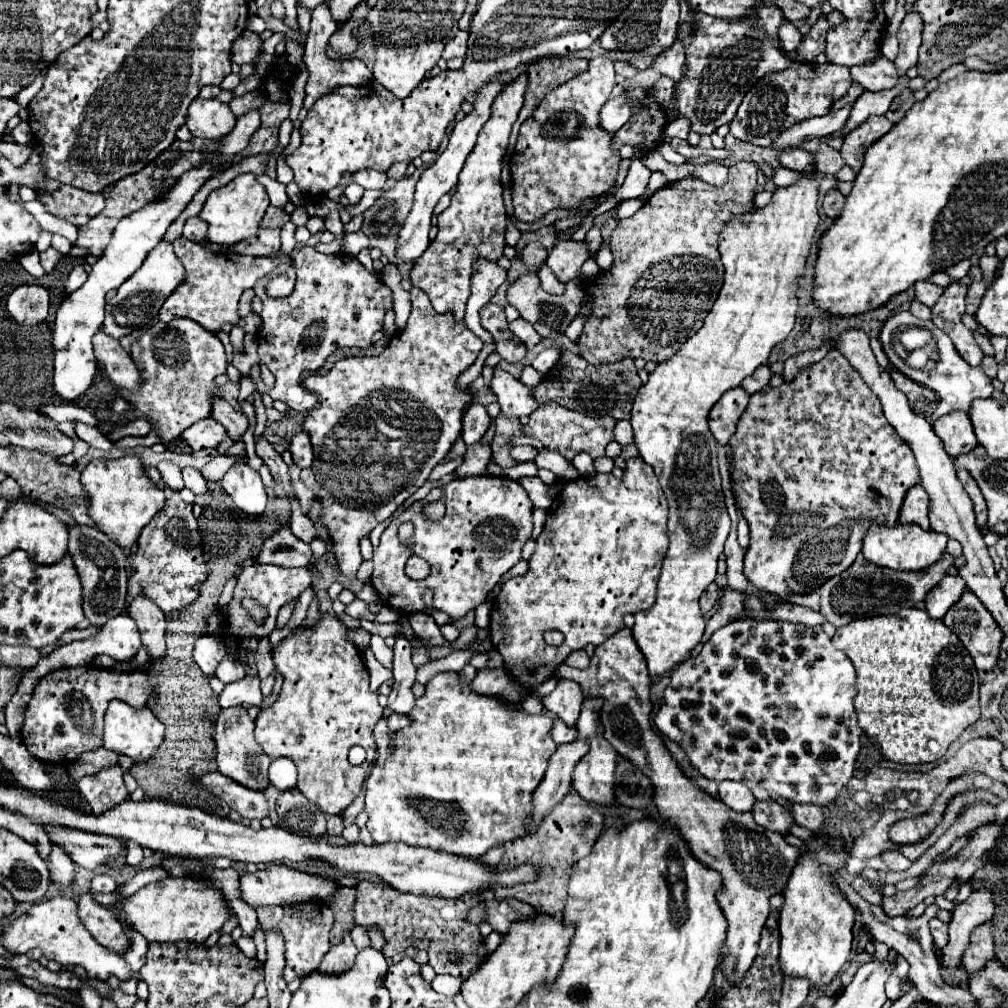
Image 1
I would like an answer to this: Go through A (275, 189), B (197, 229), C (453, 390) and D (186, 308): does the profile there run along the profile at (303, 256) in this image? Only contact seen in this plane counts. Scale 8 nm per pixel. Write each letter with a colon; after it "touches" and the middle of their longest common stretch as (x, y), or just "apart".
A: apart
B: apart
C: touches (316, 399)
D: touches (265, 275)

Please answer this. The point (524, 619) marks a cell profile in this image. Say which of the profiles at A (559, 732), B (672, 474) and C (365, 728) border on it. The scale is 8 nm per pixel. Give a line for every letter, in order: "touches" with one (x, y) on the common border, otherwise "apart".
A: apart
B: touches (667, 531)
C: apart

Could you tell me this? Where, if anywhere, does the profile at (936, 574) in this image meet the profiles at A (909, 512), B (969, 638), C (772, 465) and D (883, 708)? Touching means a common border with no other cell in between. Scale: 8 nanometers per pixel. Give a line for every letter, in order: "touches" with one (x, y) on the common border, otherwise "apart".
A: apart
B: apart
C: touches (817, 587)
D: touches (875, 616)

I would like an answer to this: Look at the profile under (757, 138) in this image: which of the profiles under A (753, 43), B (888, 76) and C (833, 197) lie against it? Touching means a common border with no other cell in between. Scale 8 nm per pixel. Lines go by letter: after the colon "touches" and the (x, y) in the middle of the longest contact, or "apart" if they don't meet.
A: touches (753, 85)
B: touches (850, 74)
C: apart

